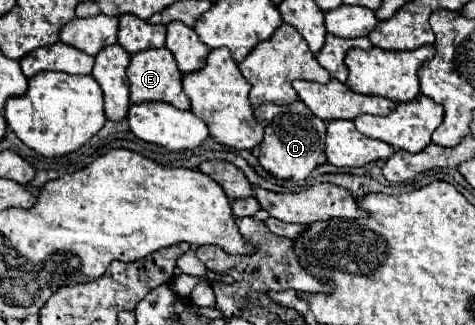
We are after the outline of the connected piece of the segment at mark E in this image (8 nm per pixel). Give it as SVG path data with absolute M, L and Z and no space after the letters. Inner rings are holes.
M146 49L142 53L134 53L128 65L128 83L130 83L130 101L132 103L142 103L142 101L164 101L170 103L178 109L188 109L190 99L184 93L180 85L180 69L176 67L174 55L166 49Z

